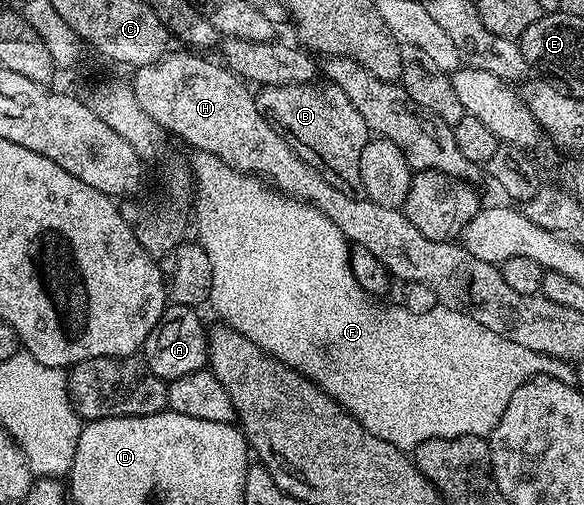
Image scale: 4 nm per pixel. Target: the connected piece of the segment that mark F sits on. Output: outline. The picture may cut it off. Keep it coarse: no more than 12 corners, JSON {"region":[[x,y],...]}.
{"region":[[211,153],[216,318],[402,449],[566,360],[376,307],[331,217]]}

